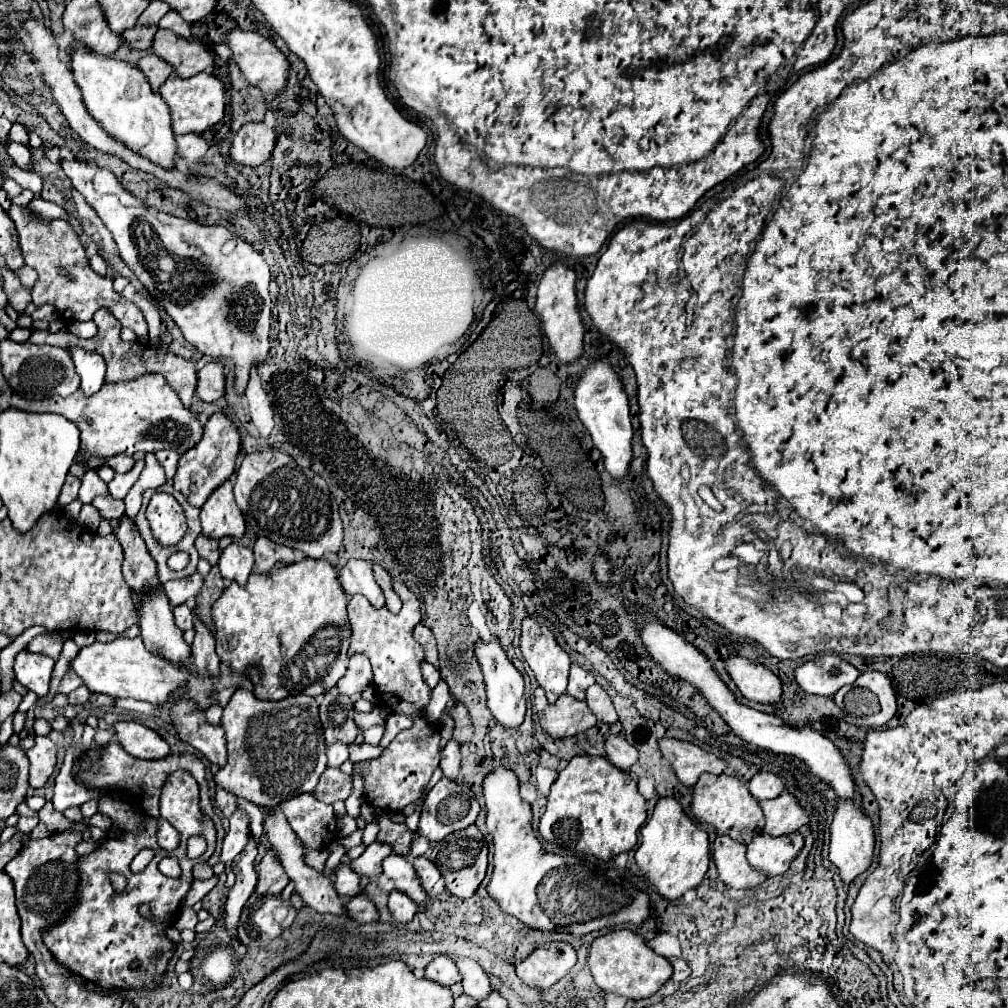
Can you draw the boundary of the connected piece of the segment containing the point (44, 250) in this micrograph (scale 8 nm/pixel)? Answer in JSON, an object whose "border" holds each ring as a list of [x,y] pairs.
{"border":[[[11,204],[9,218],[15,222],[15,228],[19,232],[19,244],[23,250],[25,264],[29,268],[35,268],[39,274],[39,280],[31,290],[35,306],[49,302],[57,308],[57,314],[63,320],[91,320],[97,308],[107,306],[121,322],[121,326],[131,328],[137,334],[137,338],[147,338],[149,330],[141,308],[113,290],[114,278],[110,266],[108,266],[107,276],[99,276],[91,270],[79,236],[65,220],[39,218],[31,214],[27,208],[17,204]]]}

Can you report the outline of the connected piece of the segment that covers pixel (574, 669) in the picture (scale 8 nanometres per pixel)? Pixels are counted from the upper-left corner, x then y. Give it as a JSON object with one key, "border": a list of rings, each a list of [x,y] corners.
{"border":[[[571,664],[571,672],[569,672],[569,686],[567,686],[567,694],[577,698],[577,700],[585,700],[585,690],[595,684],[595,678],[589,670],[581,668],[579,664]]]}

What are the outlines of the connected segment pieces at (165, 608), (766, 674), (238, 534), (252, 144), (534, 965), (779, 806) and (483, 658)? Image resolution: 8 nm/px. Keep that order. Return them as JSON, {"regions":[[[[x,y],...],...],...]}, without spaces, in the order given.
{"regions":[[[[163,592],[151,594],[143,600],[139,614],[139,628],[145,648],[175,666],[193,670],[191,648],[183,640],[183,632],[173,622],[173,610],[167,596]]],[[[733,656],[727,662],[727,672],[747,700],[761,704],[775,704],[781,700],[781,682],[769,668],[753,660]]],[[[225,482],[223,486],[219,486],[219,490],[209,496],[209,500],[201,508],[199,518],[203,536],[207,538],[221,540],[225,536],[231,536],[239,540],[245,534],[245,520],[235,504],[231,482]]],[[[265,122],[243,124],[233,136],[229,158],[243,166],[261,166],[269,160],[275,146],[275,130]]],[[[551,940],[549,946],[541,944],[525,960],[517,962],[517,976],[527,986],[533,986],[533,988],[539,988],[539,990],[547,990],[555,982],[559,982],[575,966],[575,962],[577,962],[577,952],[575,952],[575,948],[569,942],[565,942],[565,940]]],[[[783,792],[773,800],[761,800],[759,806],[765,814],[763,834],[769,836],[785,836],[797,832],[803,824],[809,822],[807,812],[797,804],[797,800],[789,792]]],[[[493,636],[489,642],[479,640],[475,644],[475,656],[477,656],[481,672],[485,676],[487,708],[497,718],[497,722],[501,722],[507,728],[517,728],[523,722],[523,716],[525,716],[525,680],[523,680],[523,674],[507,658],[497,636]]]]}

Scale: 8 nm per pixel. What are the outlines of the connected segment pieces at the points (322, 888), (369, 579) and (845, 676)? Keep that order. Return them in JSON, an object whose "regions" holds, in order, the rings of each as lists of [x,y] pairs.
{"regions":[[[[275,808],[275,810],[263,810],[263,816],[265,816],[265,820],[263,820],[263,834],[265,834],[265,838],[269,840],[271,850],[277,854],[281,866],[285,868],[289,880],[293,880],[295,892],[303,898],[303,902],[305,902],[307,906],[315,908],[315,910],[321,912],[321,914],[323,914],[323,912],[345,914],[345,906],[343,906],[341,898],[337,896],[331,878],[325,876],[323,872],[317,872],[317,870],[311,868],[311,866],[307,866],[307,862],[305,862],[305,846],[303,846],[303,842],[299,840],[299,836],[293,832],[293,828],[289,826],[285,814],[283,814],[279,808]]],[[[355,558],[347,560],[347,564],[337,570],[337,576],[339,576],[339,584],[343,586],[347,596],[363,594],[373,606],[385,604],[383,592],[373,578],[371,566],[365,560],[355,560]]],[[[835,654],[809,660],[795,670],[795,678],[801,690],[817,696],[833,696],[841,686],[855,682],[857,676],[857,668]]]]}

